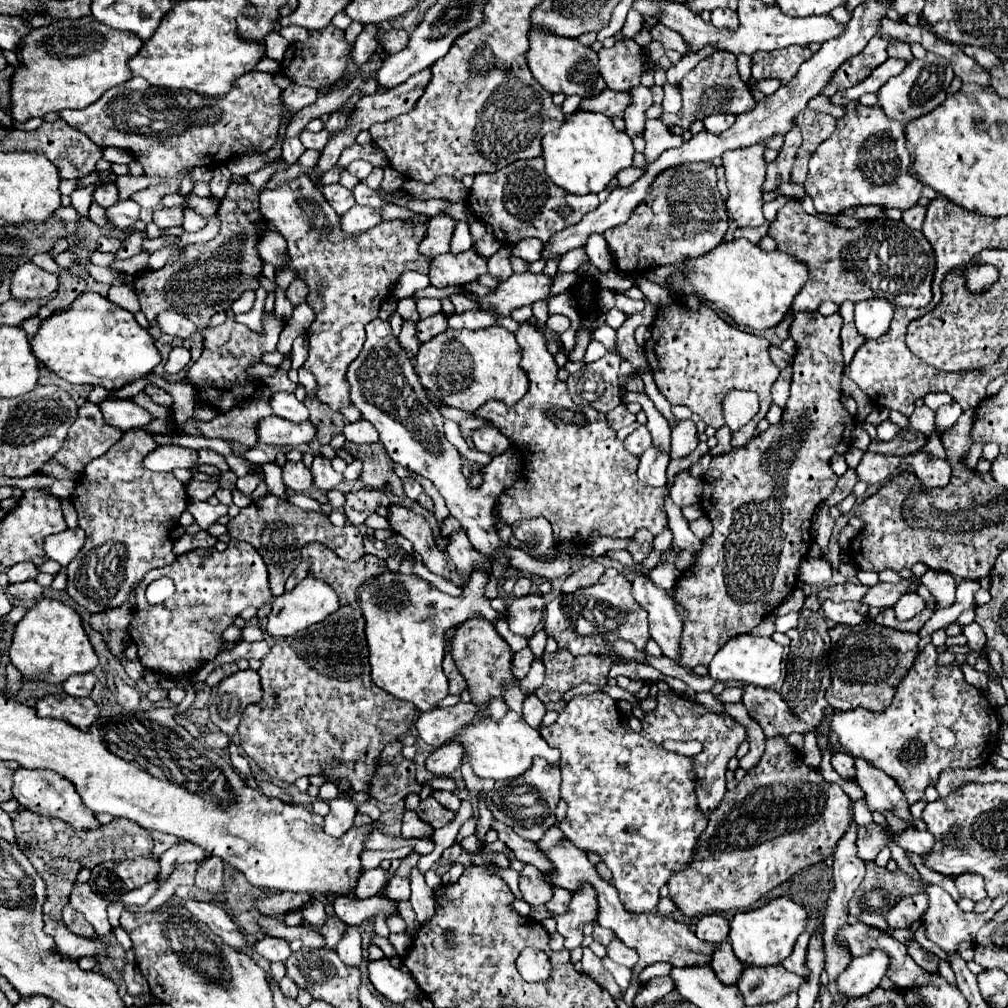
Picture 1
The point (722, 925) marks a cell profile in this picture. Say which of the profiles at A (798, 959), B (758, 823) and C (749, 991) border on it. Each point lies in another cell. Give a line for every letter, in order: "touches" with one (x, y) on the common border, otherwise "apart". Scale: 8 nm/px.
A: apart
B: touches (708, 913)
C: apart

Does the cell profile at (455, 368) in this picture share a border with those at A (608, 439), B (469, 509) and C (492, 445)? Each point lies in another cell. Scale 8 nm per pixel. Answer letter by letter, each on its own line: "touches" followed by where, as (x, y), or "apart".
A: touches (526, 374)
B: touches (418, 377)
C: apart

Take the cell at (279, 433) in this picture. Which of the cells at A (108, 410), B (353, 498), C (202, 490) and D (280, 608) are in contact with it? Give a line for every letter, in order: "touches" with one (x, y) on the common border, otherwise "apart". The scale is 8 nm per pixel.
A: apart
B: apart
C: apart
D: apart

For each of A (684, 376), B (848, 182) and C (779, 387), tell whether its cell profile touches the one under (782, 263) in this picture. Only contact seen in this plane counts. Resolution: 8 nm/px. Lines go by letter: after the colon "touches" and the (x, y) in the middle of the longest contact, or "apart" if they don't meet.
A: touches (709, 306)
B: apart
C: apart

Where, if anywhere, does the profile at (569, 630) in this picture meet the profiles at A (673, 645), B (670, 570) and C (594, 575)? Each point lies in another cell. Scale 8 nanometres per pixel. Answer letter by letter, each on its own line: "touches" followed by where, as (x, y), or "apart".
A: touches (641, 607)
B: apart
C: touches (585, 587)

